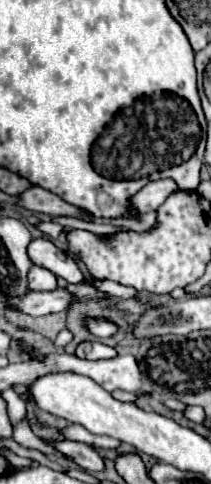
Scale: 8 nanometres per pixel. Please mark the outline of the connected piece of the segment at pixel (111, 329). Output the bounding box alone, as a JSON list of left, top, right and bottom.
[86,319,118,337]

